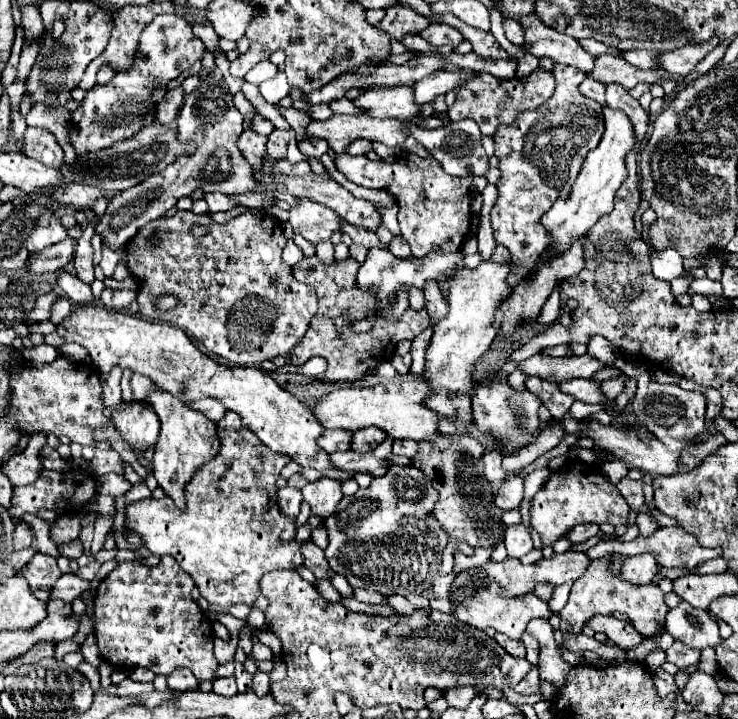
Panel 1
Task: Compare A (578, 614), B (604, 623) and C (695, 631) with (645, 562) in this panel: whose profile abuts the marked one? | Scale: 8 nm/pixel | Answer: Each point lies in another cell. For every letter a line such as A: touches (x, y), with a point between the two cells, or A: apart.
A: touches (634, 584)
B: apart
C: apart

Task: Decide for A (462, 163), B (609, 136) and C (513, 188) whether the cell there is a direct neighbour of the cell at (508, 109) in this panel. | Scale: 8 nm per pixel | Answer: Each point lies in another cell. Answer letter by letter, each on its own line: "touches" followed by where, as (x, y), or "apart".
A: touches (471, 120)
B: apart
C: touches (529, 109)

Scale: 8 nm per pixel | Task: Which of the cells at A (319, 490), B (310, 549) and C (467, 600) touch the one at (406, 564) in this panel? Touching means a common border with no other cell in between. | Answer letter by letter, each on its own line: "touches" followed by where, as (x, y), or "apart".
A: touches (335, 508)
B: touches (328, 562)
C: apart

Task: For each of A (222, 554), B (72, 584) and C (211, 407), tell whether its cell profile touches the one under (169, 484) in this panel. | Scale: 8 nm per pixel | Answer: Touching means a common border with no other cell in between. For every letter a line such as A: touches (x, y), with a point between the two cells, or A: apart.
A: touches (194, 473)
B: apart
C: touches (203, 413)

